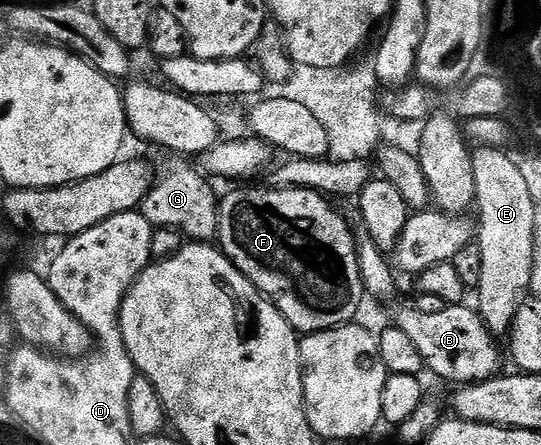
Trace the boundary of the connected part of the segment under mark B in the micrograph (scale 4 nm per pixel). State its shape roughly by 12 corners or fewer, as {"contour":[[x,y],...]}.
{"contour":[[400,307],[394,325],[452,385],[501,374],[497,336],[476,309]]}

